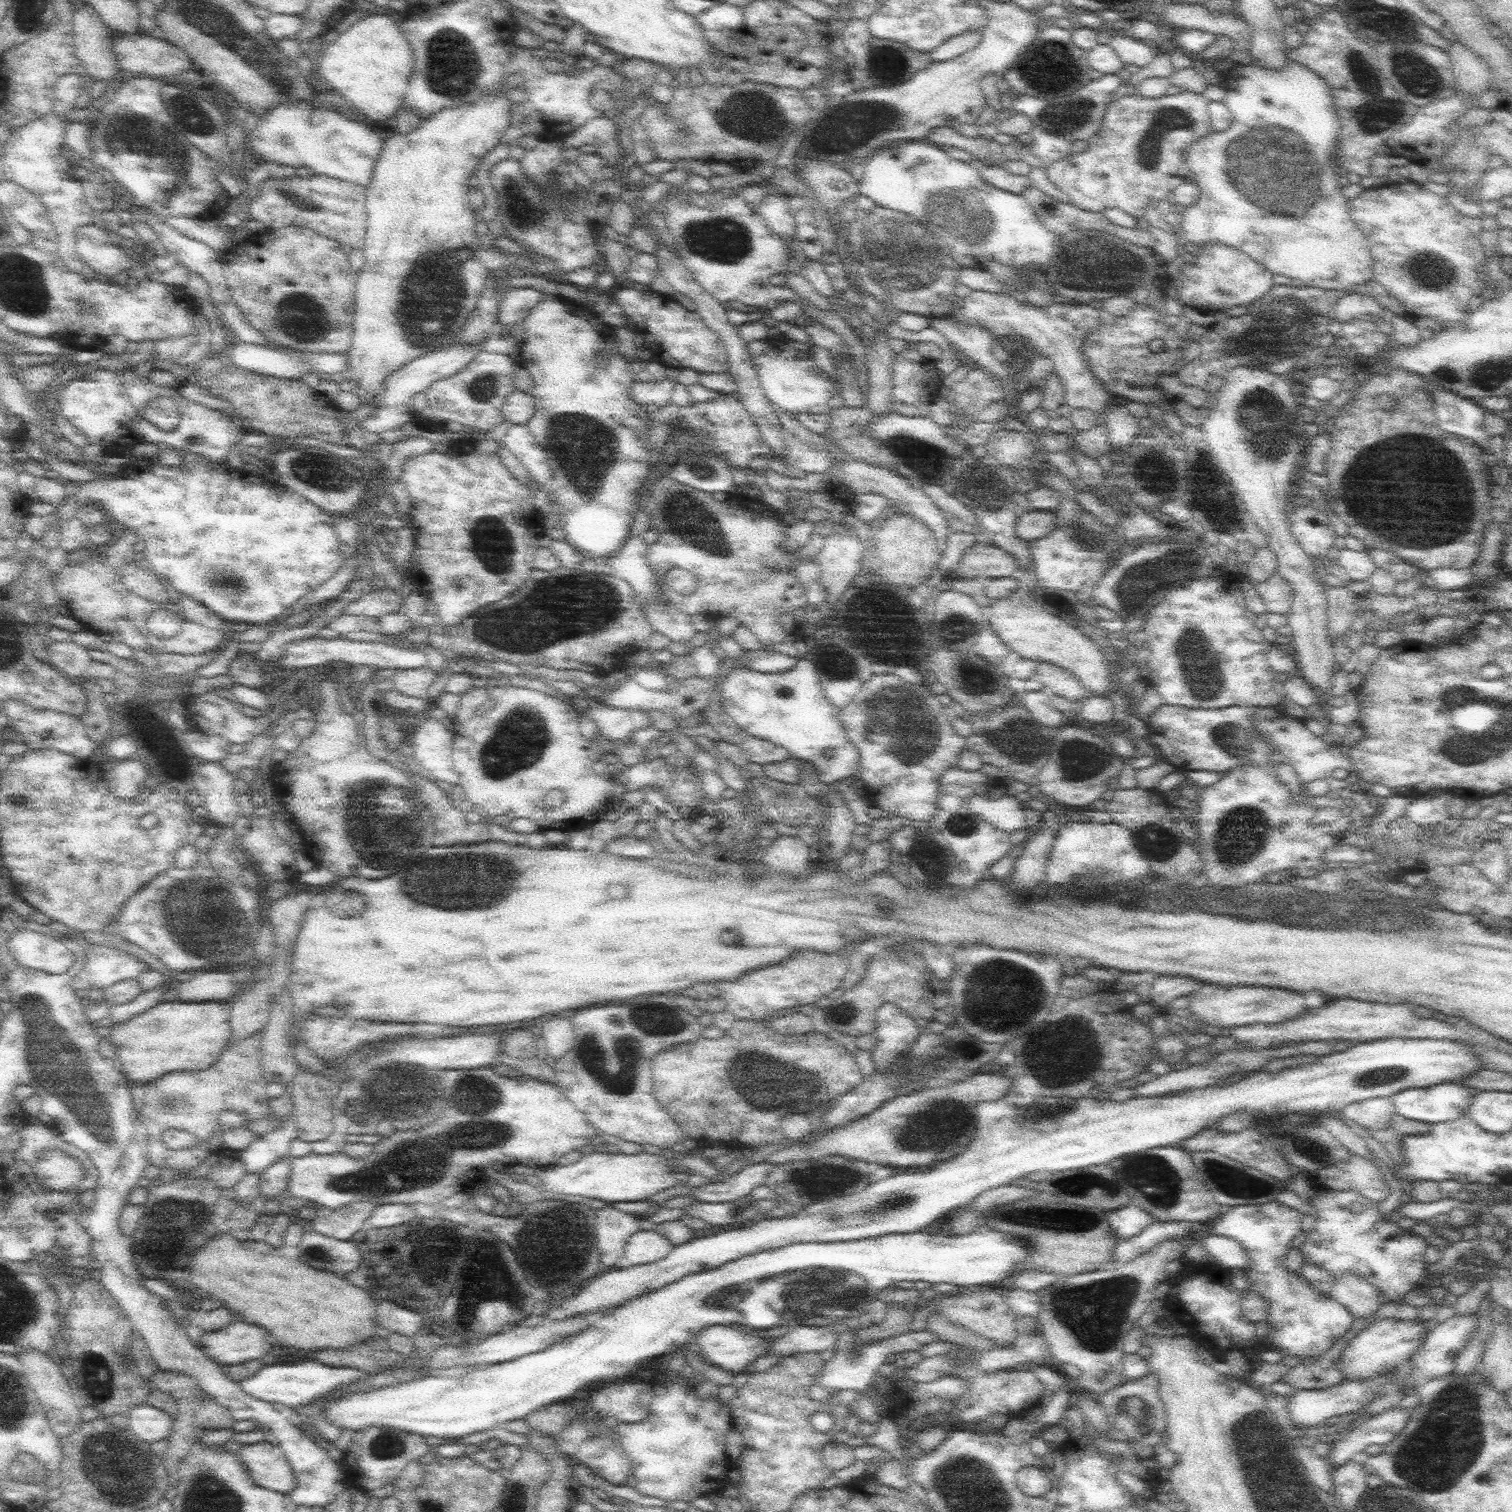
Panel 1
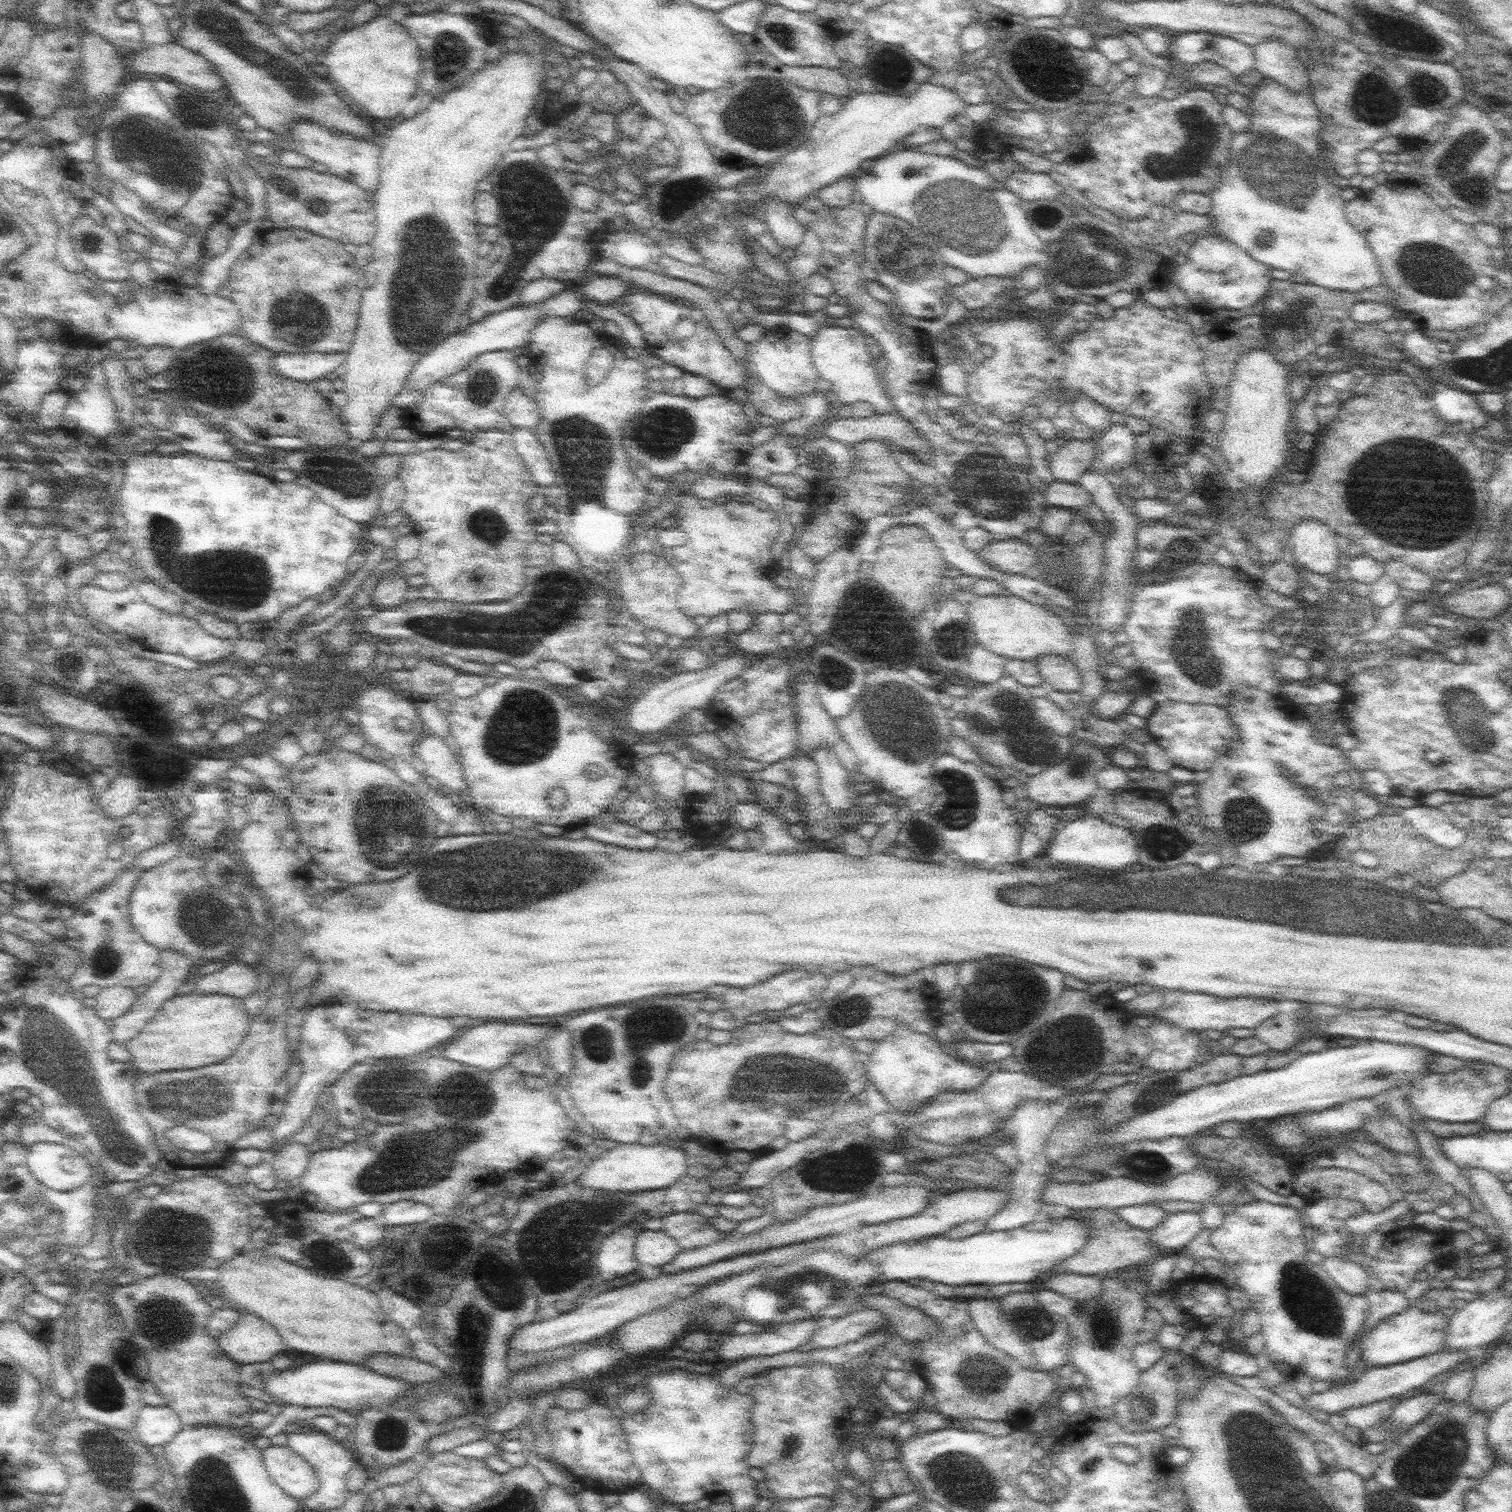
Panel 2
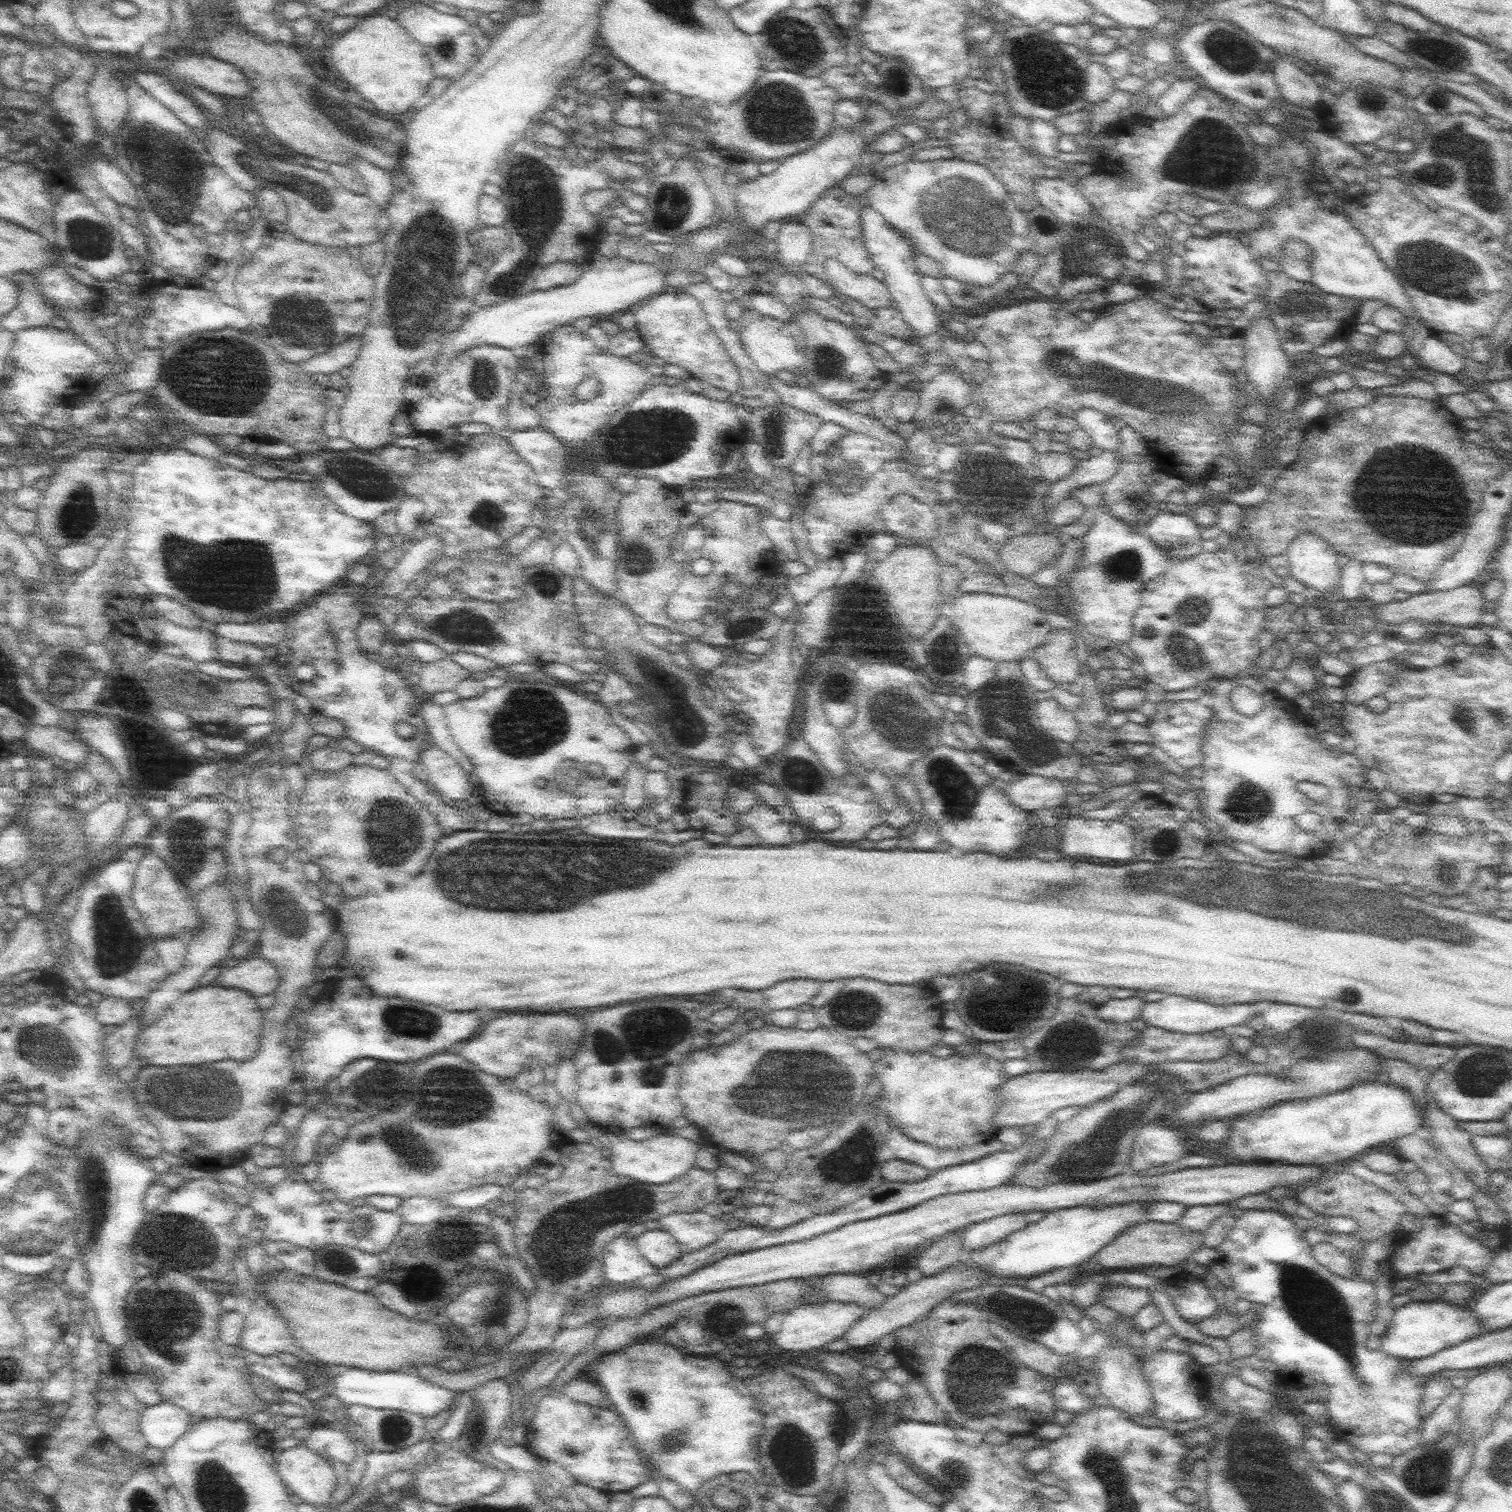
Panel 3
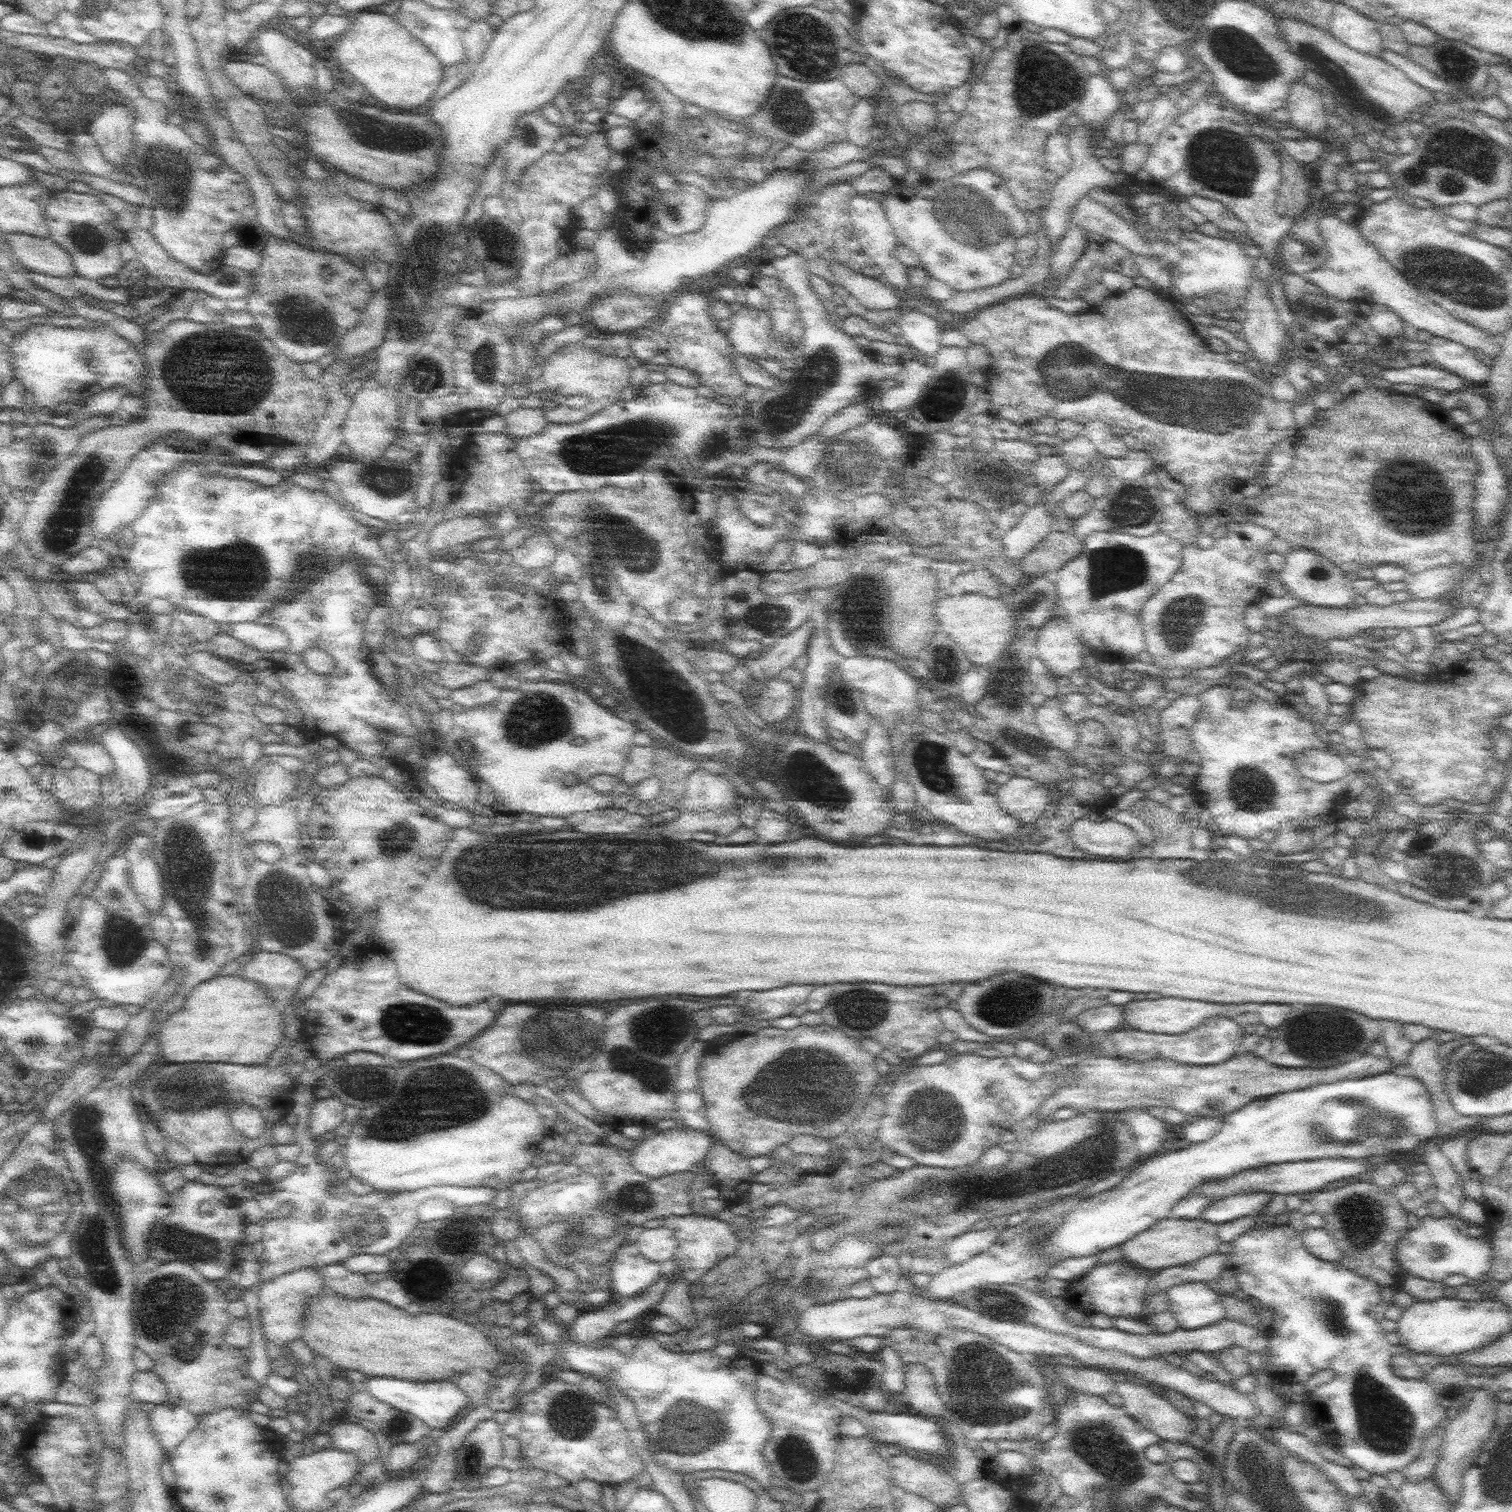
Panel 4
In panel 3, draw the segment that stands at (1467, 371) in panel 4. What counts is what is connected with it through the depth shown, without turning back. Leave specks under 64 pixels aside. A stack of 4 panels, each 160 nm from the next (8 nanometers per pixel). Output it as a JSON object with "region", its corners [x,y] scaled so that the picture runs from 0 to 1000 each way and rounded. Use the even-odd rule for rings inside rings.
{"region":[[[946,221],[940,227],[936,228],[935,230],[940,243],[946,243],[964,249],[968,249],[969,236],[962,233],[954,224]]]}

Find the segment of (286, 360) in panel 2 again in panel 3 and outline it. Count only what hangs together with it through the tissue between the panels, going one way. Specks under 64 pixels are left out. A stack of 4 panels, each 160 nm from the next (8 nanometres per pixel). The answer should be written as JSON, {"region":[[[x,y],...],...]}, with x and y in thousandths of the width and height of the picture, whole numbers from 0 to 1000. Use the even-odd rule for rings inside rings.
{"region":[[[239,222],[232,222],[217,233],[214,233],[205,238],[199,239],[198,242],[200,242],[200,245],[202,245],[205,247],[209,247],[209,246],[213,247],[225,247],[227,243],[231,243],[237,237],[239,227]]]}

